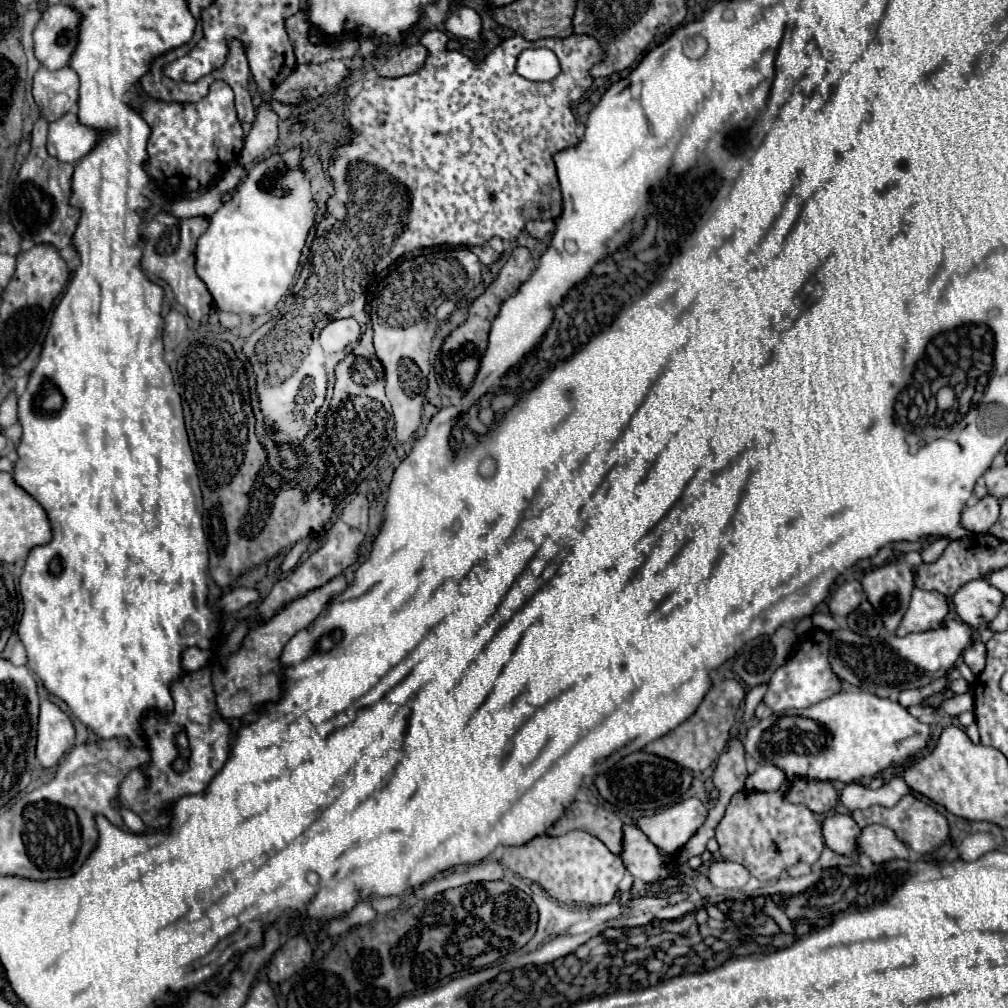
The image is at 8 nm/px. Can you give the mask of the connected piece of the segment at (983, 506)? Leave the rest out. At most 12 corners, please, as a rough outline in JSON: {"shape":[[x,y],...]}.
{"shape":[[986,495],[962,511],[960,523],[987,533],[998,521],[998,499]]}

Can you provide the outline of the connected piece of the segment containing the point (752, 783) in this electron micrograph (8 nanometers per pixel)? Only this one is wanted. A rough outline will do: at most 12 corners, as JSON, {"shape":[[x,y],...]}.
{"shape":[[760,765],[748,779],[750,791],[778,791],[784,771]]}

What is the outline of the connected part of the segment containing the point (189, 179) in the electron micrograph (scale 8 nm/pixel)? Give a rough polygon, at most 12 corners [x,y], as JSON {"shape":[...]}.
{"shape":[[234,93],[146,99],[146,171],[182,193],[210,187],[240,155]]}

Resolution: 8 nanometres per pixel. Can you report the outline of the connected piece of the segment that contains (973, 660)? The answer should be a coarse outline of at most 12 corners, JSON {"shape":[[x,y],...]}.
{"shape":[[972,643],[962,659],[978,675],[986,665],[984,643]]}

